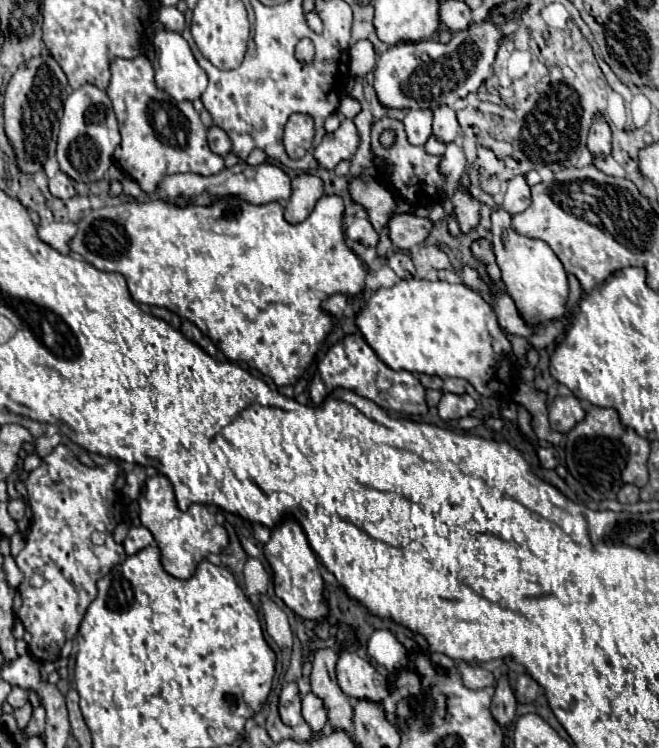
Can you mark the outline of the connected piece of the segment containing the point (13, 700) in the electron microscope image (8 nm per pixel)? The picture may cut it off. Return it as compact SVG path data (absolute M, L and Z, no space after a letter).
M13 686L13 690L7 696L7 702L13 706L13 710L21 708L27 702L27 690L21 690L19 686Z

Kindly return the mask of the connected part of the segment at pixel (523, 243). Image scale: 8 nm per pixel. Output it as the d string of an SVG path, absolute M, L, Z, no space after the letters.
M495 210L491 214L491 234L493 234L493 254L501 270L501 280L505 292L513 298L519 314L527 324L545 324L549 320L563 318L563 308L569 300L569 282L567 272L561 266L561 260L547 242L517 234L511 228L511 216L505 210Z

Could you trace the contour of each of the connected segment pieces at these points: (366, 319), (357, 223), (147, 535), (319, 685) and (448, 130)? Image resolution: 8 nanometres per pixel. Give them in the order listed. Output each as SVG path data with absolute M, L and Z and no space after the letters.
M421 278L399 280L391 288L375 290L371 298L365 302L365 306L359 310L355 324L361 330L367 344L375 350L375 354L393 370L421 372L429 376L439 376L441 380L449 376L465 378L483 396L503 398L509 396L513 390L511 362L505 356L507 352L511 352L511 344L507 336L501 332L489 302L465 284L449 284L441 280L429 282Z
M355 218L353 224L347 228L347 238L369 248L375 248L379 244L379 236L367 218Z
M139 526L139 528L131 528L129 534L127 534L127 538L125 538L125 542L123 542L125 552L127 552L129 556L135 554L135 552L139 552L141 548L145 548L145 546L153 546L153 544L155 544L153 534L151 534L147 528L143 528L143 526Z
M321 648L315 652L311 690L313 694L317 694L317 698L323 700L323 706L327 708L329 726L333 730L353 732L353 706L337 684L335 664L337 664L337 654L333 650Z
M437 106L437 110L433 110L435 118L433 118L433 134L443 140L443 142L453 142L457 136L457 116L455 110L451 110L449 106Z

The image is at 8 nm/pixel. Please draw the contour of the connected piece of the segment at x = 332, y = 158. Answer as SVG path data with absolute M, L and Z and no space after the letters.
M345 118L333 134L325 134L321 144L315 148L317 164L325 170L333 170L341 160L351 160L359 146L359 134L353 120Z

